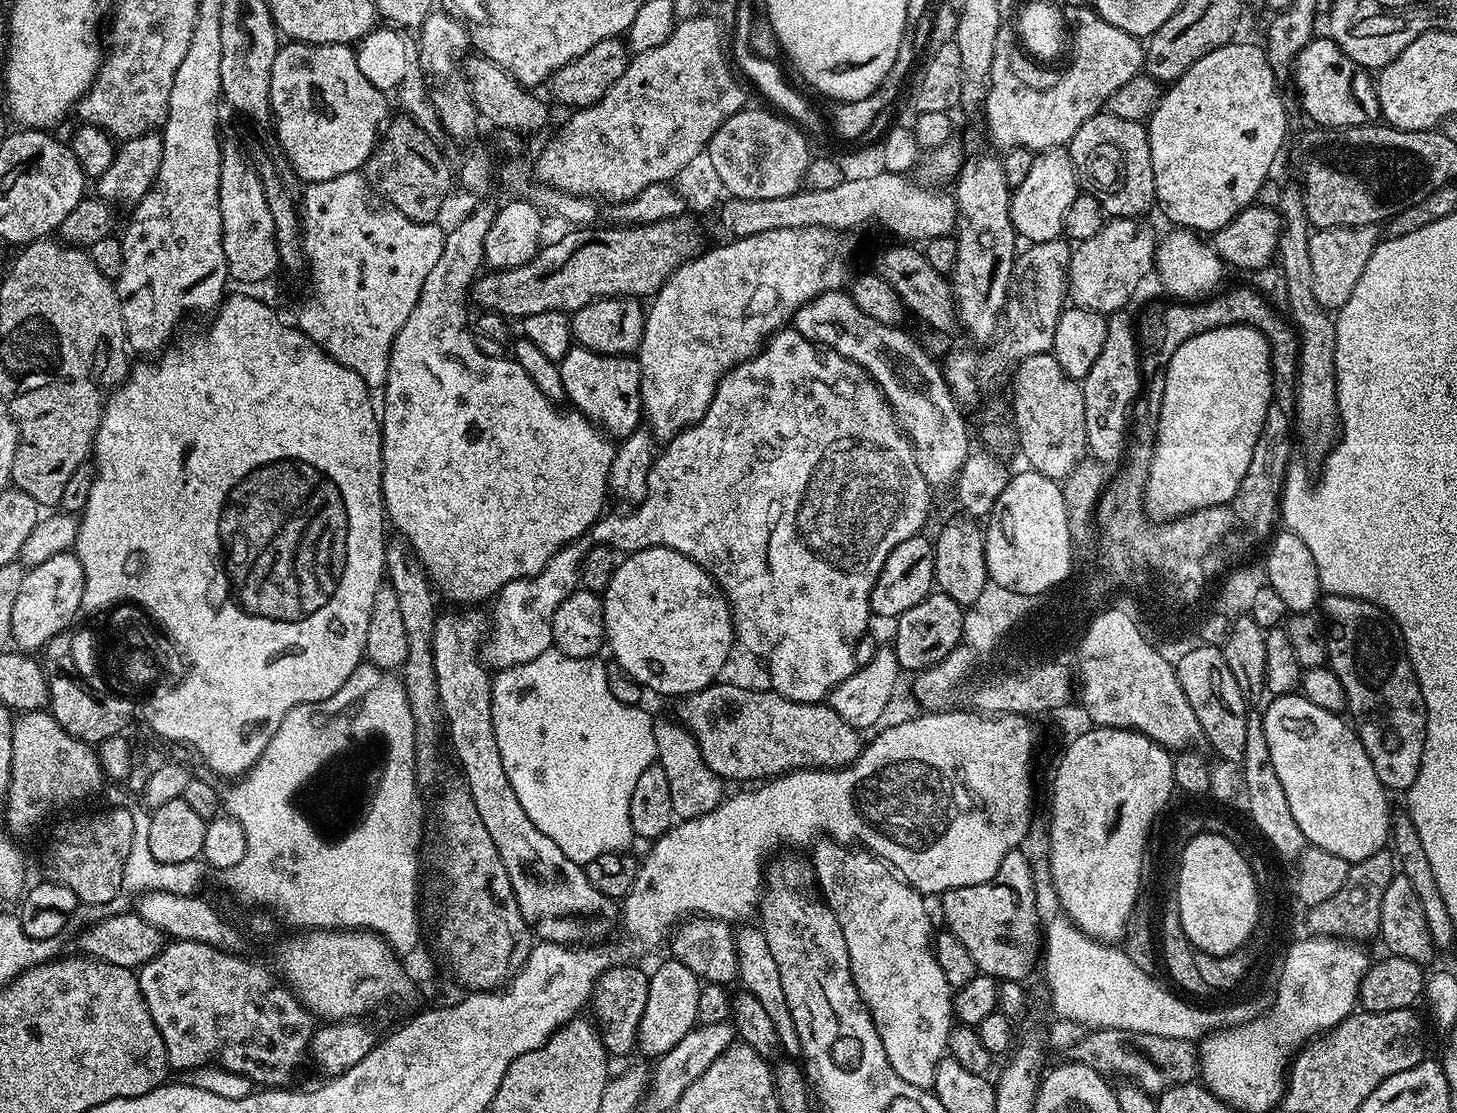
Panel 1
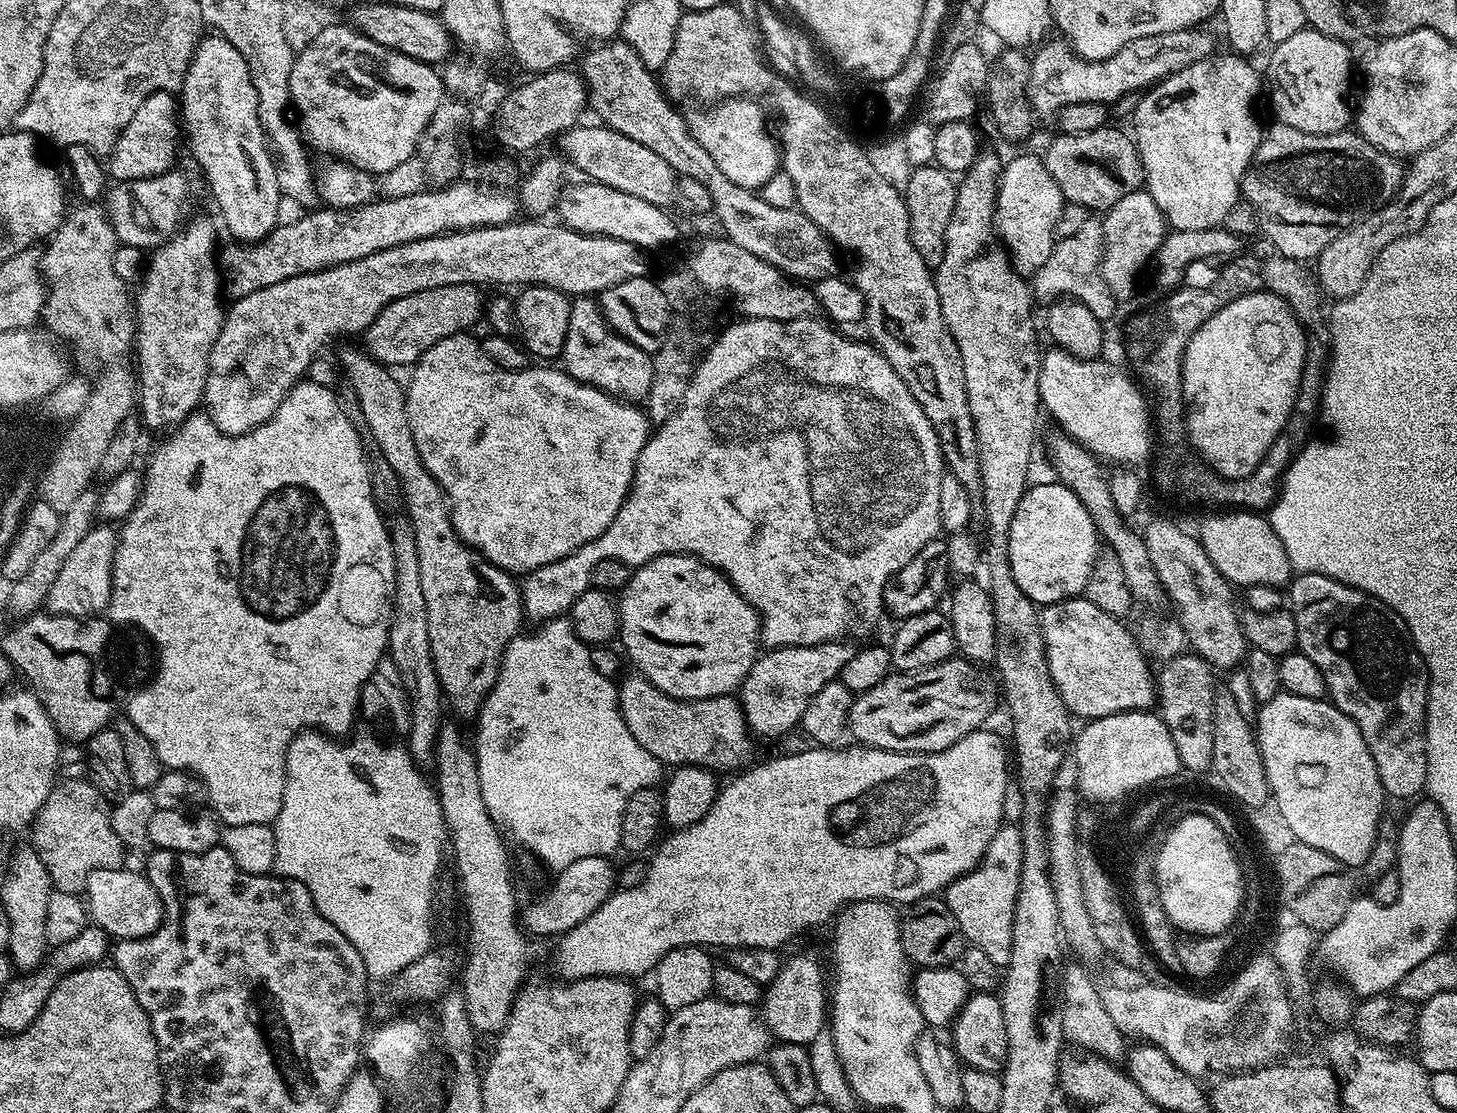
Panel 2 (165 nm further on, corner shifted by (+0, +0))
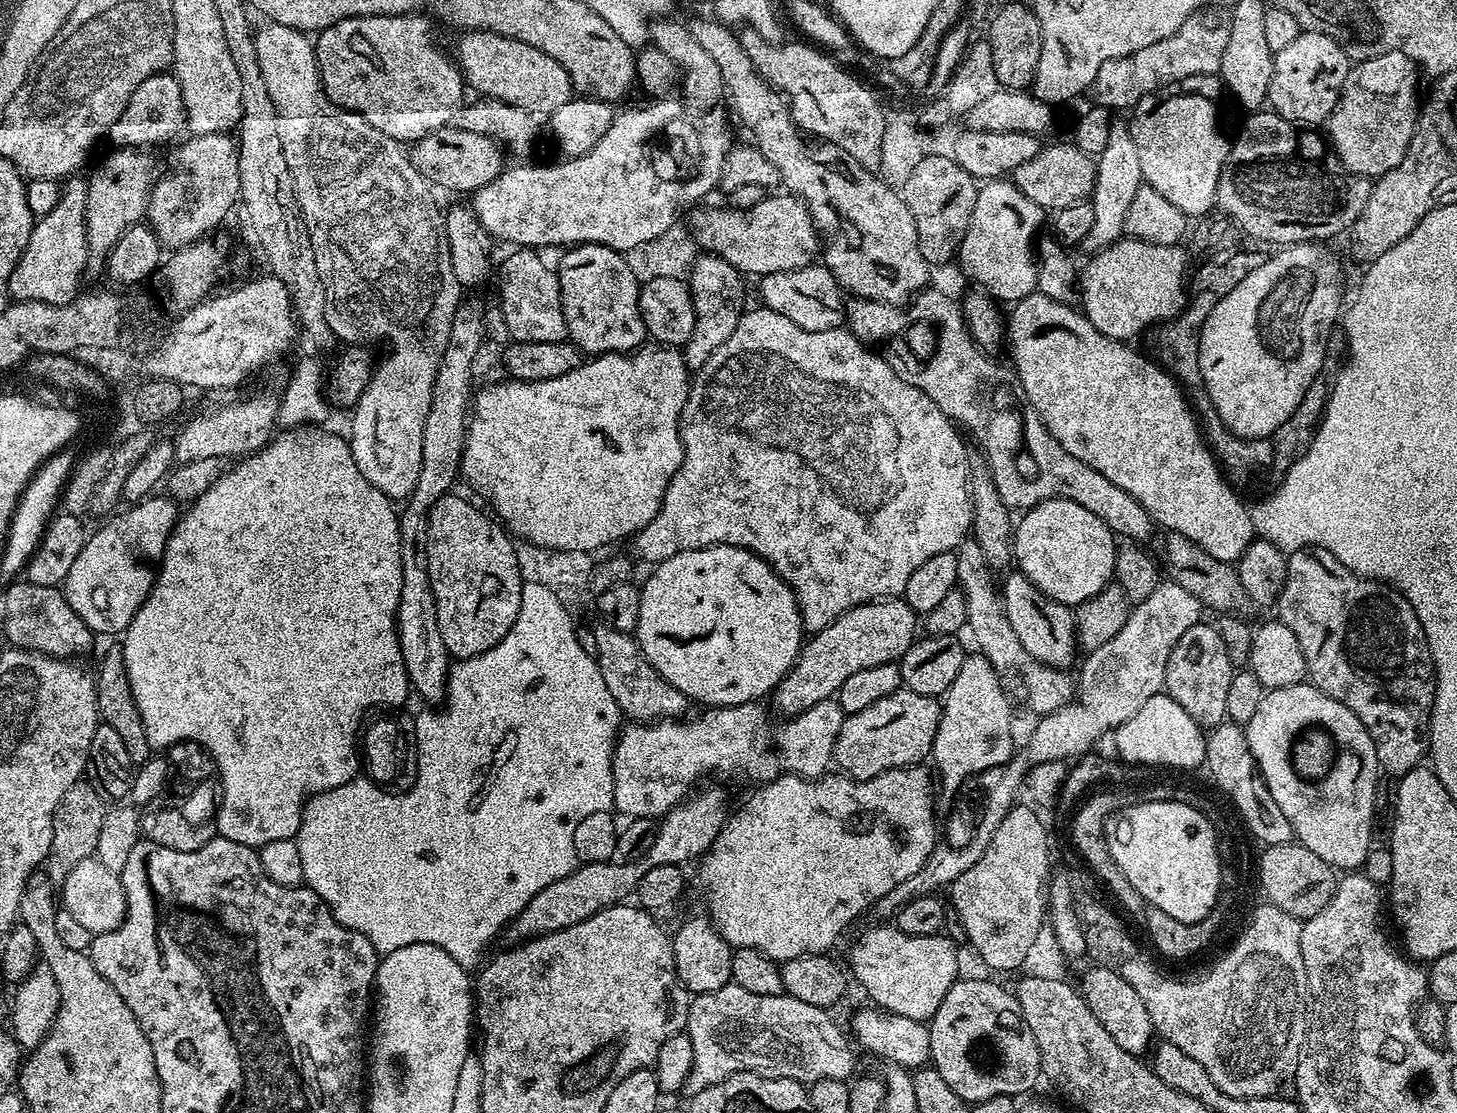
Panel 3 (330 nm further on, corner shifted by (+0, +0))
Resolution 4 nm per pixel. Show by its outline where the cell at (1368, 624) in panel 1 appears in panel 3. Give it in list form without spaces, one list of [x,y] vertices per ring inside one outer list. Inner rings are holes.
[[[1297,548],[1288,556],[1288,573],[1286,574],[1286,586],[1282,586],[1282,594],[1278,601],[1278,619],[1290,630],[1294,630],[1294,638],[1298,638],[1298,646],[1302,646],[1302,654],[1306,654],[1306,666],[1308,667],[1307,679],[1311,681],[1319,692],[1324,692],[1330,698],[1342,702],[1366,726],[1370,738],[1374,742],[1376,757],[1381,769],[1388,772],[1393,778],[1399,778],[1410,770],[1421,767],[1425,763],[1430,752],[1430,725],[1432,722],[1432,707],[1436,697],[1436,671],[1432,665],[1430,646],[1426,642],[1424,622],[1418,618],[1416,607],[1410,606],[1408,598],[1397,589],[1388,587],[1387,583],[1378,580],[1369,580],[1367,575],[1357,574],[1351,567],[1342,562],[1330,550],[1321,548]]]

